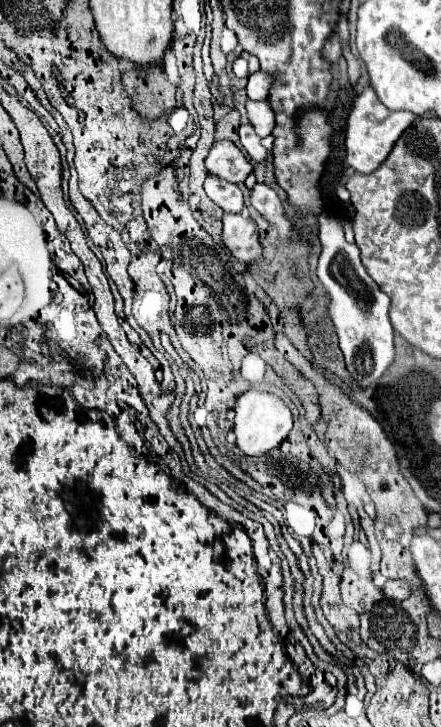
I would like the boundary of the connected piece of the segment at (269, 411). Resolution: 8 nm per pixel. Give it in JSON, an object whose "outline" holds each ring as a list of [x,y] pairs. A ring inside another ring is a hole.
{"outline":[[[250,390],[244,392],[234,406],[234,436],[236,436],[236,446],[244,456],[262,456],[280,446],[288,432],[292,430],[292,412],[290,408],[270,392],[260,392],[260,390]]]}

